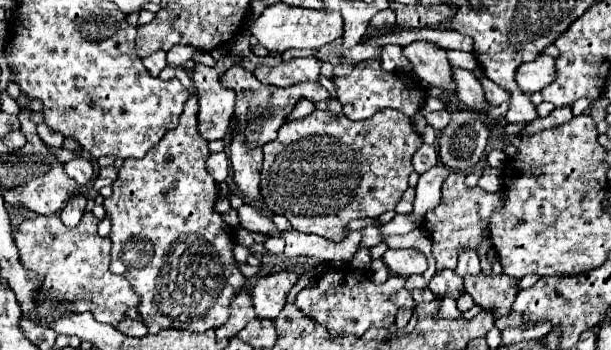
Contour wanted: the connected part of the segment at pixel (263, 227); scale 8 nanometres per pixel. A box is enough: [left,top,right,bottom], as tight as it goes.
[237,203,275,233]

